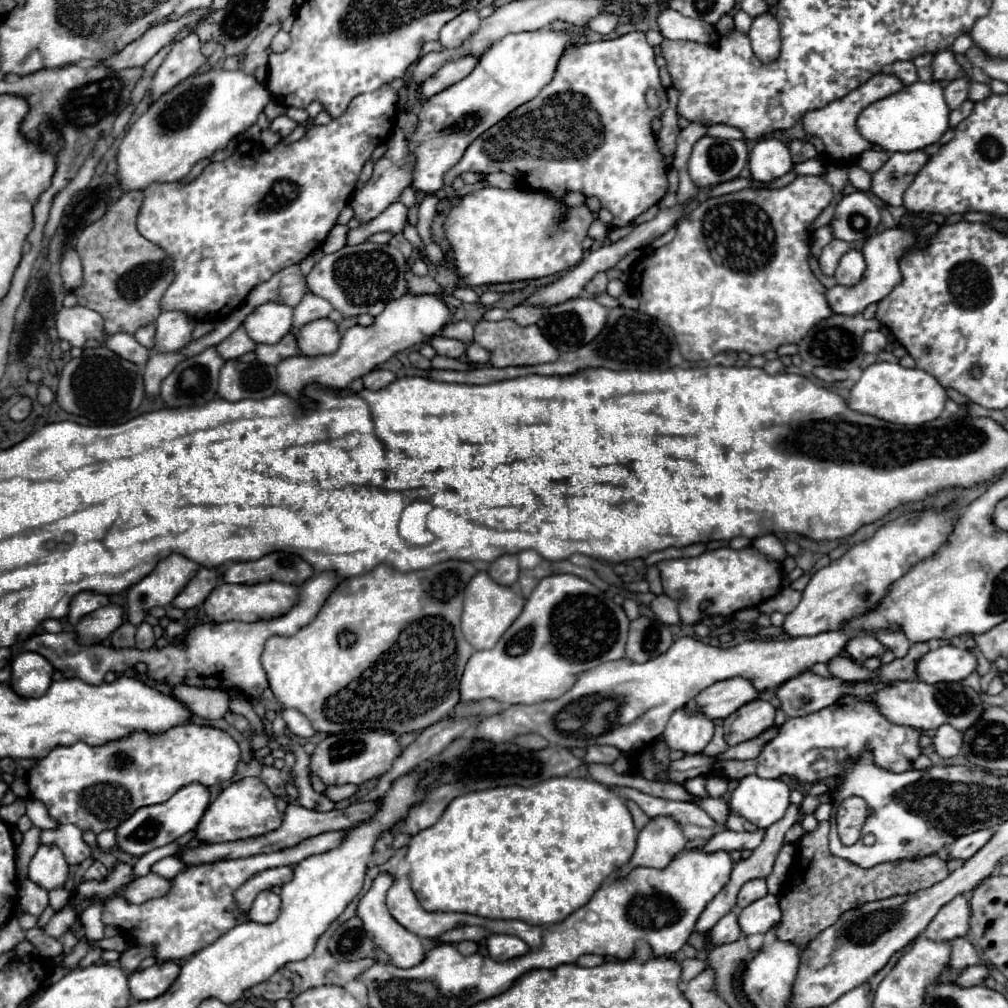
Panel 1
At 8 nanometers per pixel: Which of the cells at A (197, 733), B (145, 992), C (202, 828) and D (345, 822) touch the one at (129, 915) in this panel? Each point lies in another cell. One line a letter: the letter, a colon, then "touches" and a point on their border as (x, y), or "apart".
A: apart
B: touches (169, 960)
C: apart
D: touches (266, 852)

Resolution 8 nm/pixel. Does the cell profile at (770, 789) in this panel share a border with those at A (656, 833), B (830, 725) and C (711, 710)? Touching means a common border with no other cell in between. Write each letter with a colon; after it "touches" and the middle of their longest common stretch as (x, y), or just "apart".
A: apart
B: touches (758, 776)
C: apart

